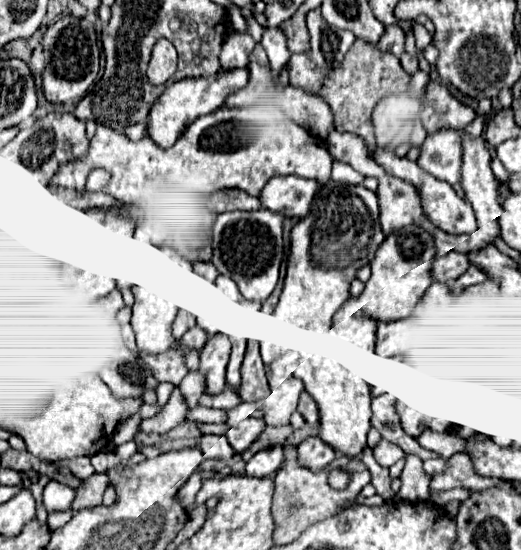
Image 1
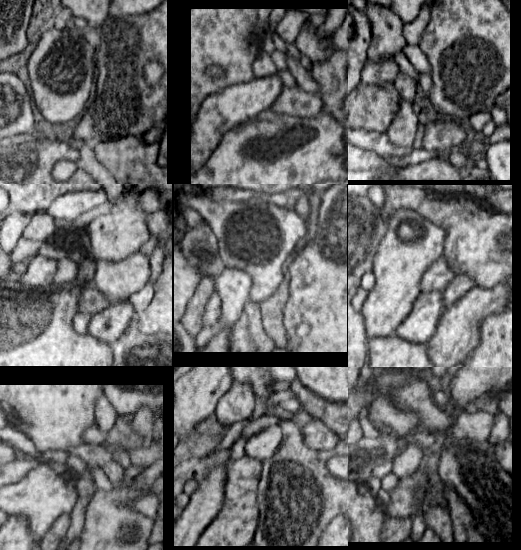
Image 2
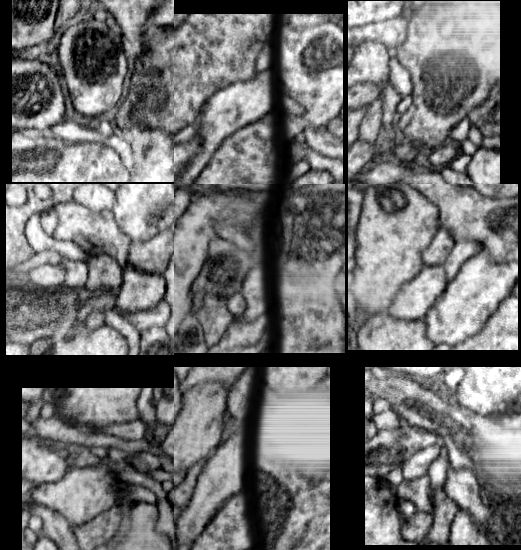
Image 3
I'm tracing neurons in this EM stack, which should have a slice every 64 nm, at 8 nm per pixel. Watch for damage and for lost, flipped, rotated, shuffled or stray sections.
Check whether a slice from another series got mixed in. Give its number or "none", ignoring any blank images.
none

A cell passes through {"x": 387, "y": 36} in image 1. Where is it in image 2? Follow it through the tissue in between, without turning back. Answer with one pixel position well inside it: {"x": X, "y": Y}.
{"x": 375, "y": 73}

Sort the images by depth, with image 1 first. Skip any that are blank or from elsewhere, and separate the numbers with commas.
1, 2, 3

